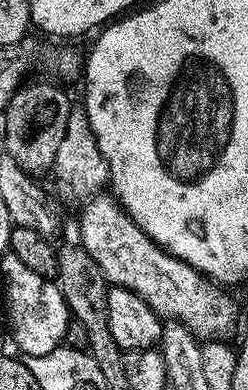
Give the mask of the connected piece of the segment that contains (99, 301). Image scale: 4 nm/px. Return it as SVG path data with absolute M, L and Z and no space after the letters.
M79 243L60 244L57 247L56 259L59 262L58 285L63 292L65 302L70 309L73 319L86 326L89 333L88 352L92 355L102 374L123 374L125 372L123 355L120 346L114 343L110 333L109 316L107 315L106 296L109 283L104 273L94 263L93 257Z

